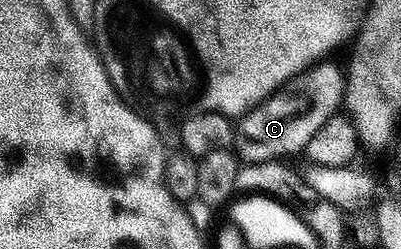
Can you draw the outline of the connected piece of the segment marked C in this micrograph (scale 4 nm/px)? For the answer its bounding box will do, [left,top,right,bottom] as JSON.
[237,59,346,163]

